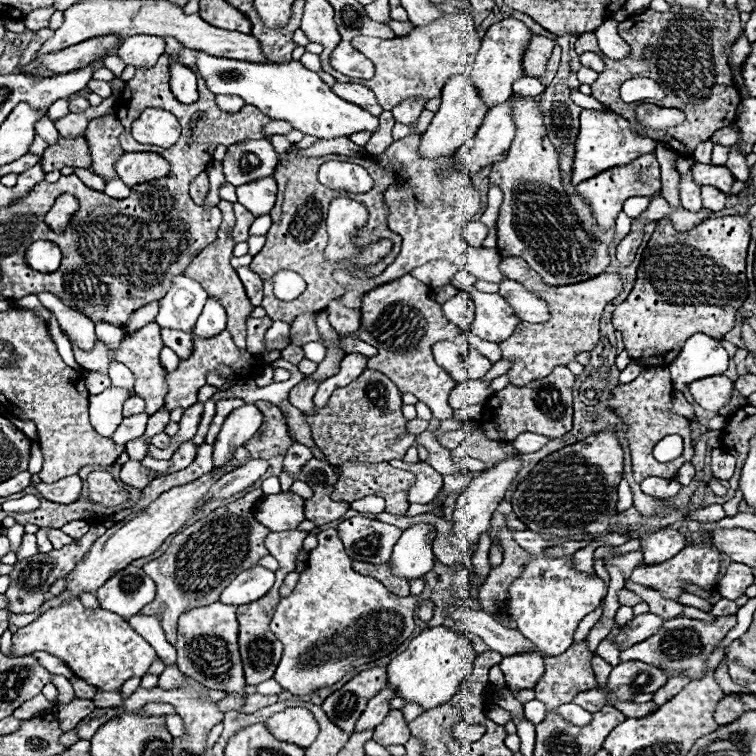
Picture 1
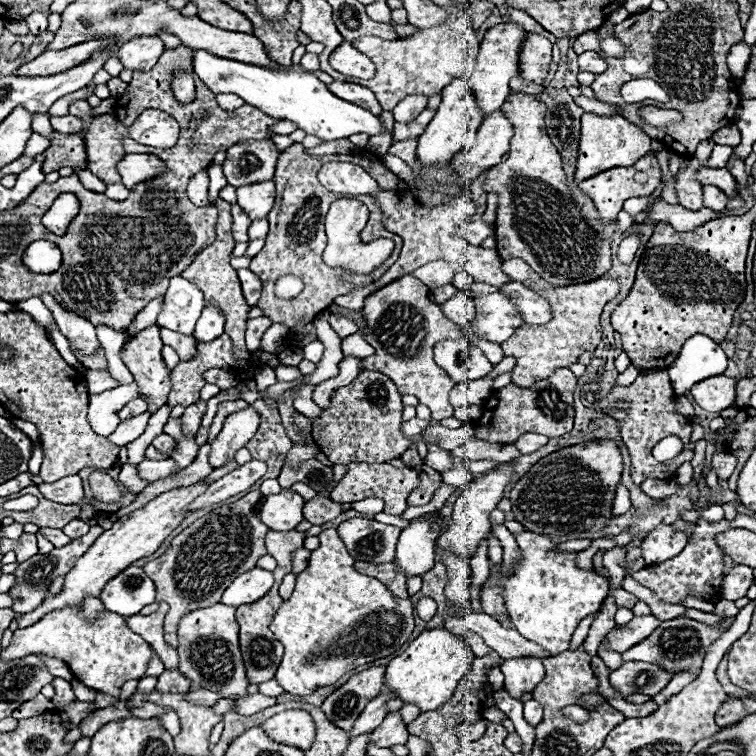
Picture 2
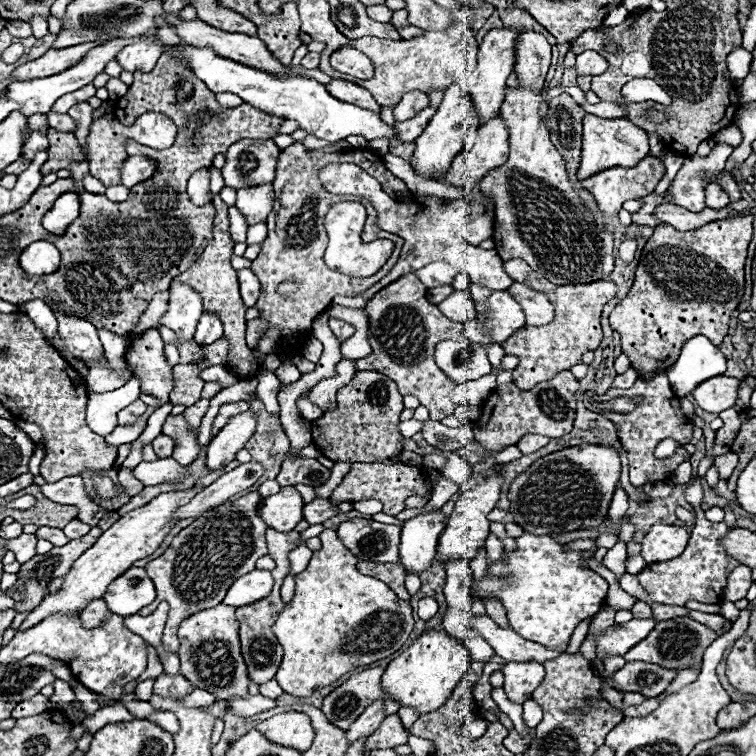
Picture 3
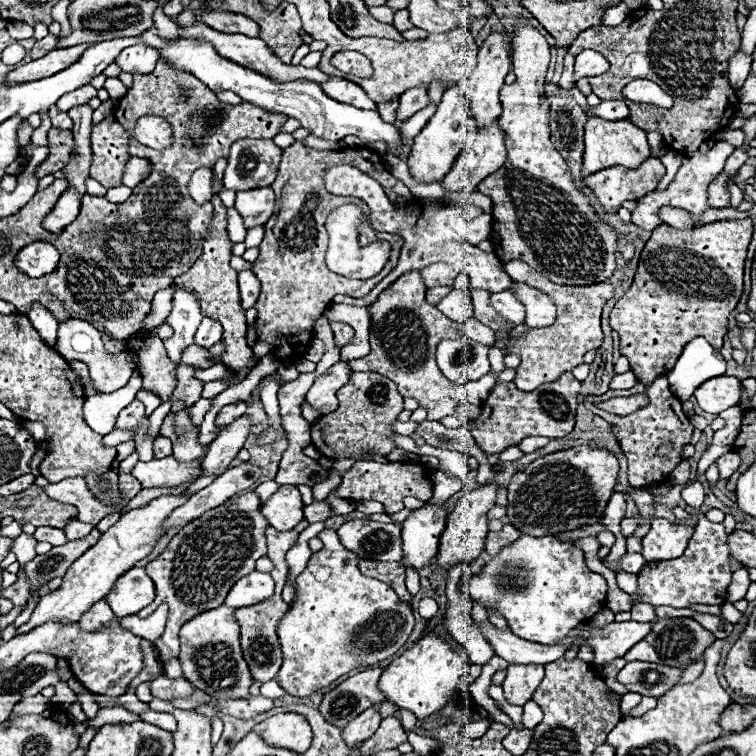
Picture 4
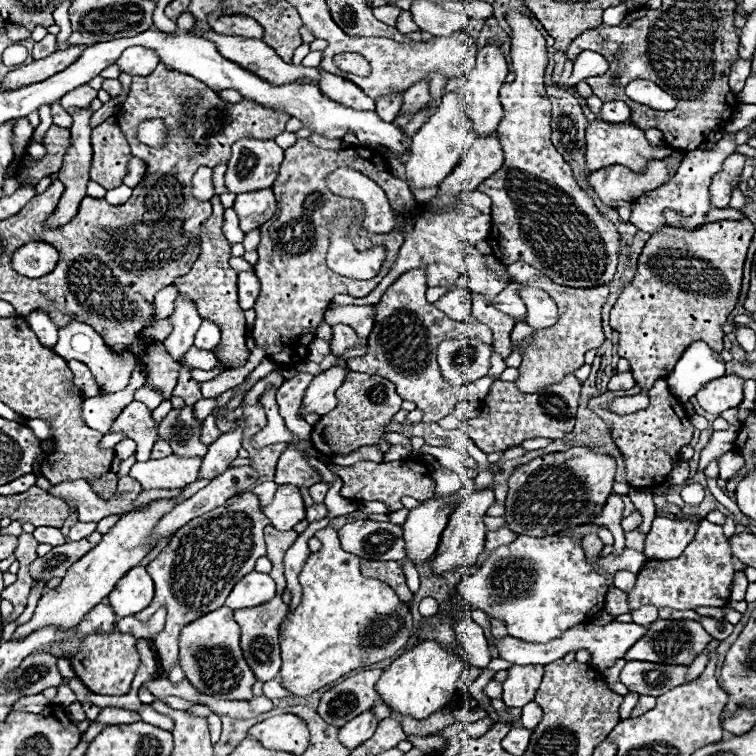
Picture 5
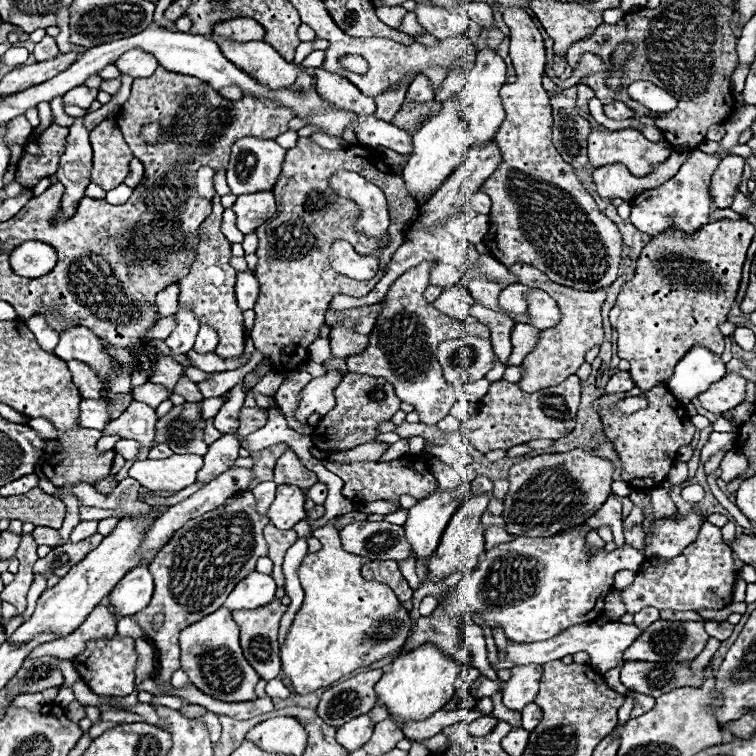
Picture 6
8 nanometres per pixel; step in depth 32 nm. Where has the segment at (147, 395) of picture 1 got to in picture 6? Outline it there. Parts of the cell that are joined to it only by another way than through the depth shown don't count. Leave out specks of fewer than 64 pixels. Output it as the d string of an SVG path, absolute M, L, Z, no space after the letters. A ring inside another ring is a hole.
M156 358L152 360L152 368L154 368L154 374L152 374L152 382L154 384L164 384L168 390L174 388L174 384L178 382L178 378L182 376L184 372L184 366L174 362L172 358Z

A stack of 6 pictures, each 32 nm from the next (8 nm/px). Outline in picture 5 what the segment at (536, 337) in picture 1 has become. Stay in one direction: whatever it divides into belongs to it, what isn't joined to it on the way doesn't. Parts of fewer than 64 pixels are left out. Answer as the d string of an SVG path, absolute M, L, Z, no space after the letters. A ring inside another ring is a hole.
M514 262L508 266L508 272L514 276L516 282L526 284L526 286L536 286L544 292L550 294L552 300L558 304L558 322L552 328L536 330L534 332L534 342L526 348L522 364L520 364L520 376L516 380L516 386L522 392L536 392L544 386L560 382L566 374L572 374L576 368L584 364L584 354L592 348L598 348L604 342L604 332L602 332L602 318L600 318L600 308L604 306L608 298L608 286L598 286L598 288L570 288L570 286L560 286L548 280L540 270L528 266L526 262Z

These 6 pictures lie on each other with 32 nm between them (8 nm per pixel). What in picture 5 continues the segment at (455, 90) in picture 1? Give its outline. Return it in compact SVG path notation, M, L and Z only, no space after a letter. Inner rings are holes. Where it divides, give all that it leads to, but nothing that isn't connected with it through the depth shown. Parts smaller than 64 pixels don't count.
M454 92L444 96L442 102L438 104L438 110L412 136L410 158L406 160L406 178L410 182L410 190L438 186L454 170L456 162L460 162L462 142L466 142L470 132L472 132L472 126L470 126L470 120L464 116L458 96Z

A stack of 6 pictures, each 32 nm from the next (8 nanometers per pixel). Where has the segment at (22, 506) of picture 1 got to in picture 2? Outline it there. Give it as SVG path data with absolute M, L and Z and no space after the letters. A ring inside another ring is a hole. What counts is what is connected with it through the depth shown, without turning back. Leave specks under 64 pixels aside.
M26 494L26 496L20 496L16 500L10 500L4 504L6 510L16 510L16 512L26 512L26 510L32 510L38 506L38 498L32 496L32 494Z

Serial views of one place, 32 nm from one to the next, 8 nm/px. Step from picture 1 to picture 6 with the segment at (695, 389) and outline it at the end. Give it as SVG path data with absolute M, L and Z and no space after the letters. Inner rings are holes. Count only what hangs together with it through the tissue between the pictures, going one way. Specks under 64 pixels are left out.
M730 372L720 382L714 382L706 392L702 392L698 400L706 410L720 416L722 412L736 408L746 400L746 384L748 380L744 376Z

